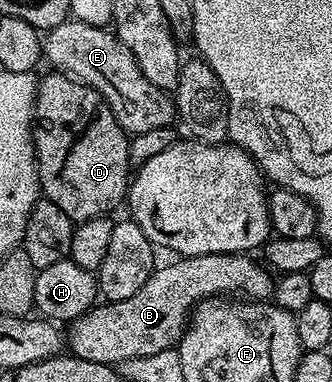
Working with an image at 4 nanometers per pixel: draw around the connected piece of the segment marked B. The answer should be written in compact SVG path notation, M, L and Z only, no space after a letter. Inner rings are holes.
M222 252L221 254L201 254L200 256L180 256L172 259L172 264L156 267L151 273L149 282L133 294L133 298L125 298L121 302L96 303L84 316L78 316L70 321L65 332L65 344L70 355L79 360L88 360L98 364L112 366L122 365L125 360L135 356L148 356L170 352L178 345L189 323L189 313L195 305L208 298L219 298L224 294L238 294L248 300L270 301L275 294L276 277L272 269L264 266L254 255L245 252Z

